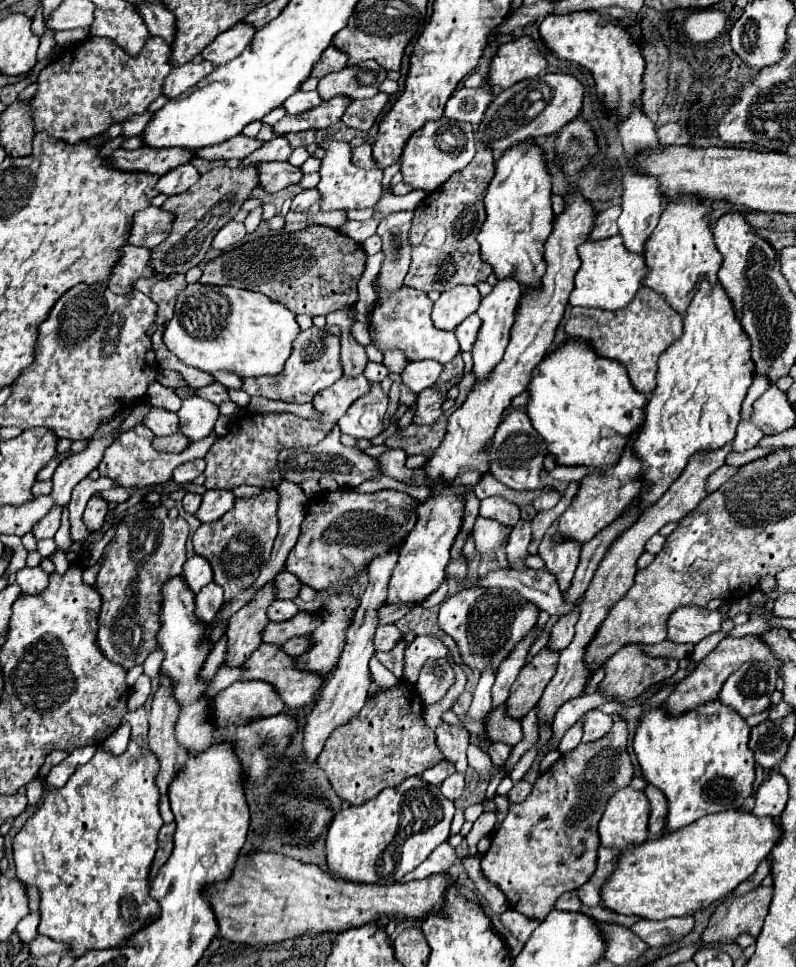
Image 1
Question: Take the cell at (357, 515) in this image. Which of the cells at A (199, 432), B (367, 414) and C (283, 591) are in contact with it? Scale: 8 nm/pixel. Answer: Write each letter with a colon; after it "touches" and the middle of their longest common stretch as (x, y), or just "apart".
A: apart
B: apart
C: touches (294, 575)

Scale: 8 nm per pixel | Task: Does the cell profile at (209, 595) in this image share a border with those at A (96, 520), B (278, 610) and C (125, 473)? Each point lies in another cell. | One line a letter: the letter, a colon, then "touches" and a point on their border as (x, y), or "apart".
A: apart
B: apart
C: apart

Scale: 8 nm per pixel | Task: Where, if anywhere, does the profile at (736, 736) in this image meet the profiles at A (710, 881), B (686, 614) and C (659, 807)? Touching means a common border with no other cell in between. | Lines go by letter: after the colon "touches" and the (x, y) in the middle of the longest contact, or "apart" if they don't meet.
A: touches (701, 817)
B: apart
C: touches (665, 799)

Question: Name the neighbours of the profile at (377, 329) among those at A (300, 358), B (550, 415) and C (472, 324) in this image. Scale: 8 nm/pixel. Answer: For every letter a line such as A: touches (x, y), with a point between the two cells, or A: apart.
A: apart
B: apart
C: touches (457, 340)

